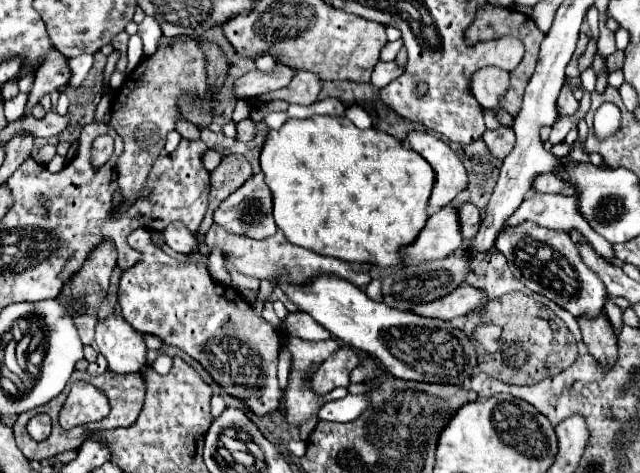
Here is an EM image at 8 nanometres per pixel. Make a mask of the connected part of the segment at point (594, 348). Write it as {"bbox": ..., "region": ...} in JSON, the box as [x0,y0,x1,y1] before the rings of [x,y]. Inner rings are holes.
{"bbox":[577,311,617,367],"region":[[[601,311],[595,319],[577,319],[577,321],[589,353],[605,367],[613,365],[617,359],[617,337],[607,315]]]}

